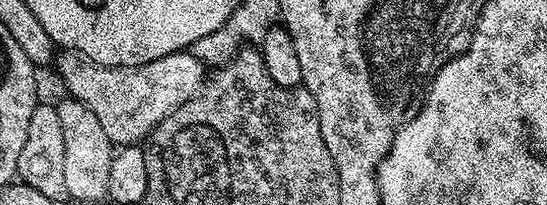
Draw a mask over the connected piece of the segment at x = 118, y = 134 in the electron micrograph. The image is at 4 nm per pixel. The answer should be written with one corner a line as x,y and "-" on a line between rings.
61,49
55,57
56,65
57,73
65,84
64,92
79,103
91,107
91,111
99,118
107,139
117,147
144,142
159,122
167,119
171,111
190,101
203,88
207,80
207,66
191,51
163,55
163,59
155,59
151,63
143,63
135,67
110,67
110,65
95,63
90,57
74,49

